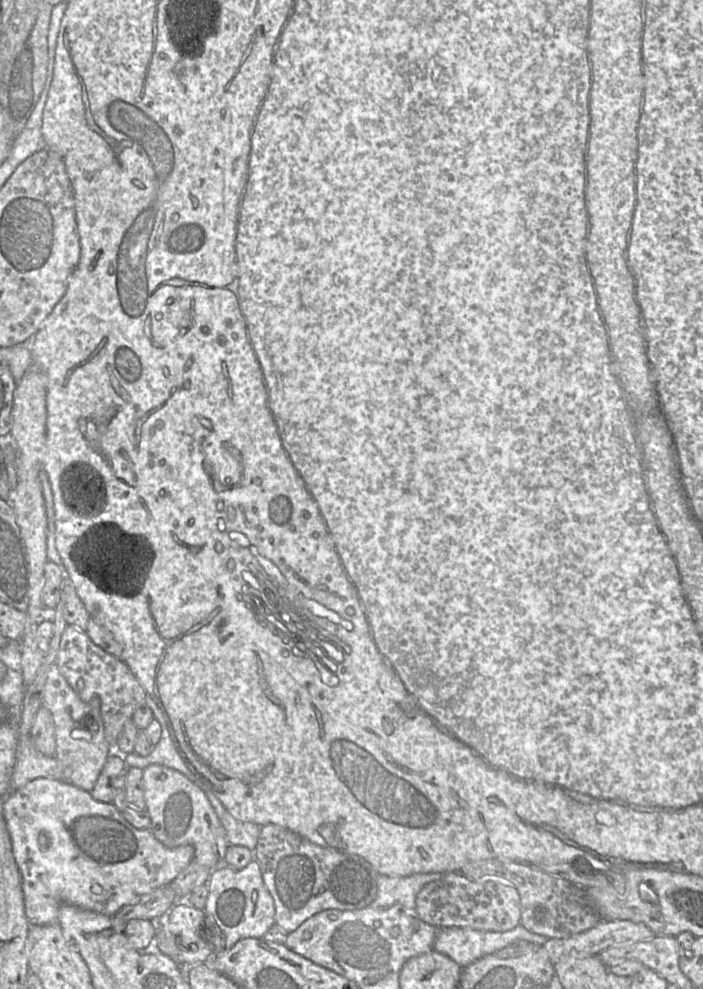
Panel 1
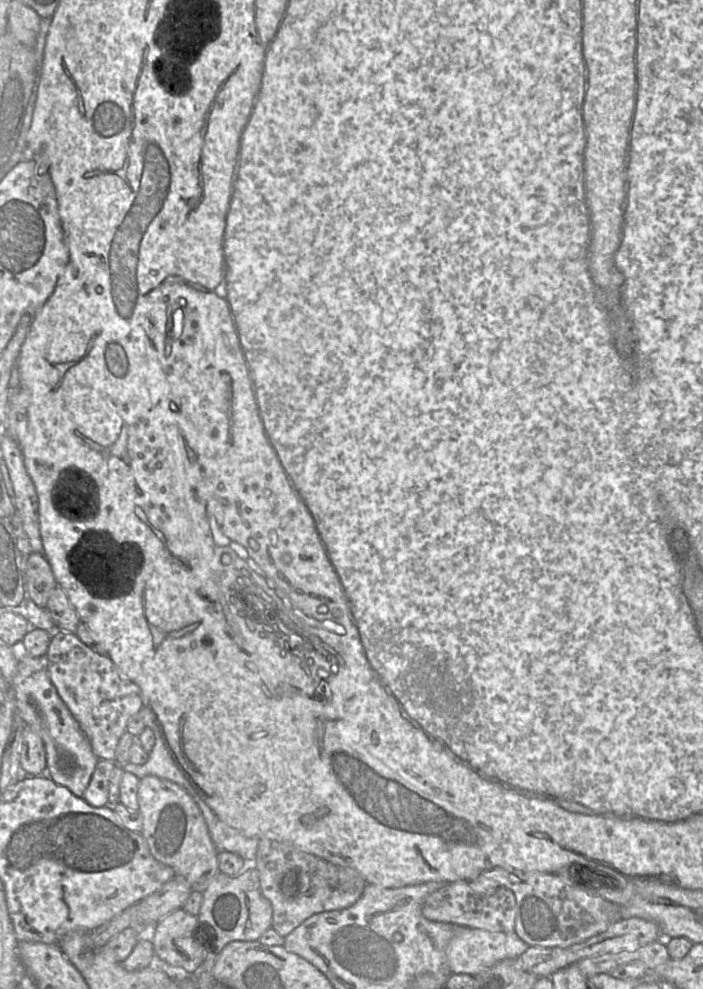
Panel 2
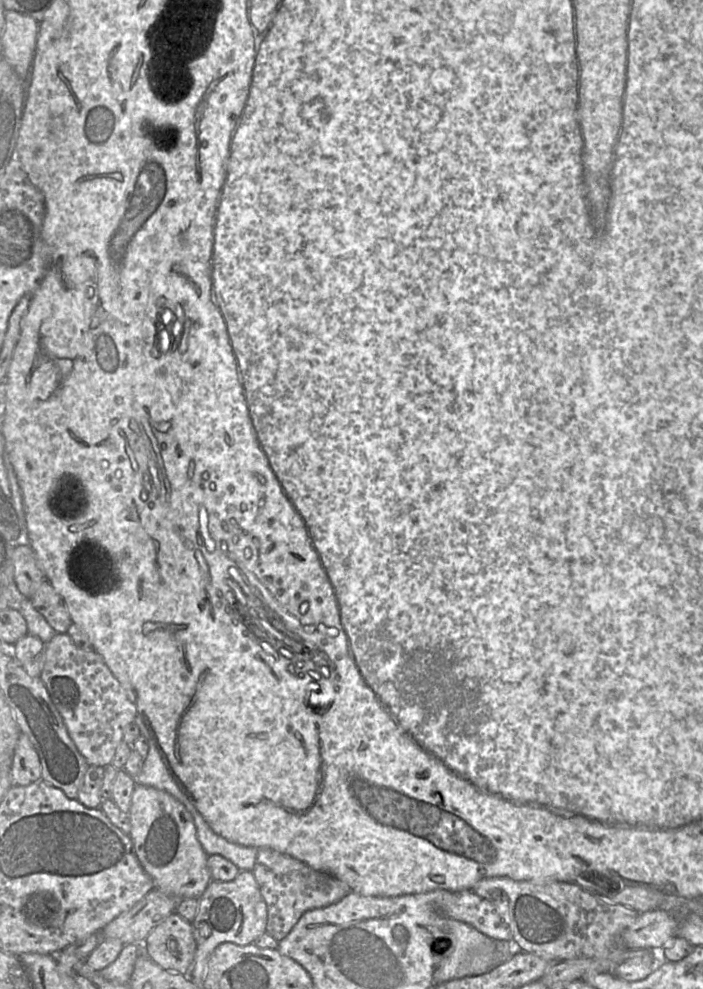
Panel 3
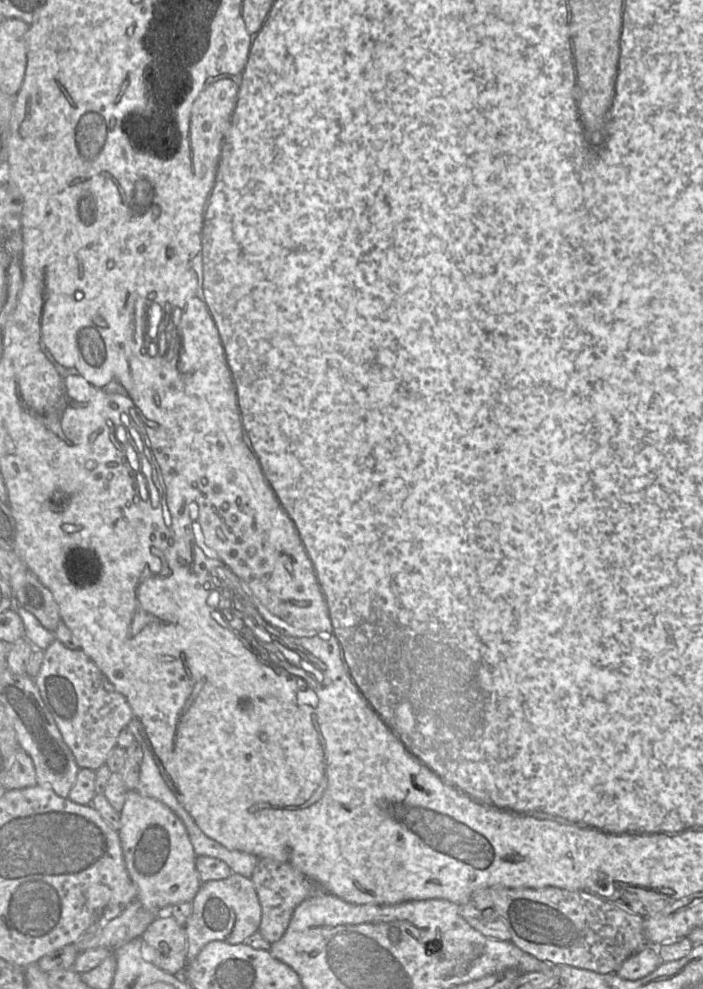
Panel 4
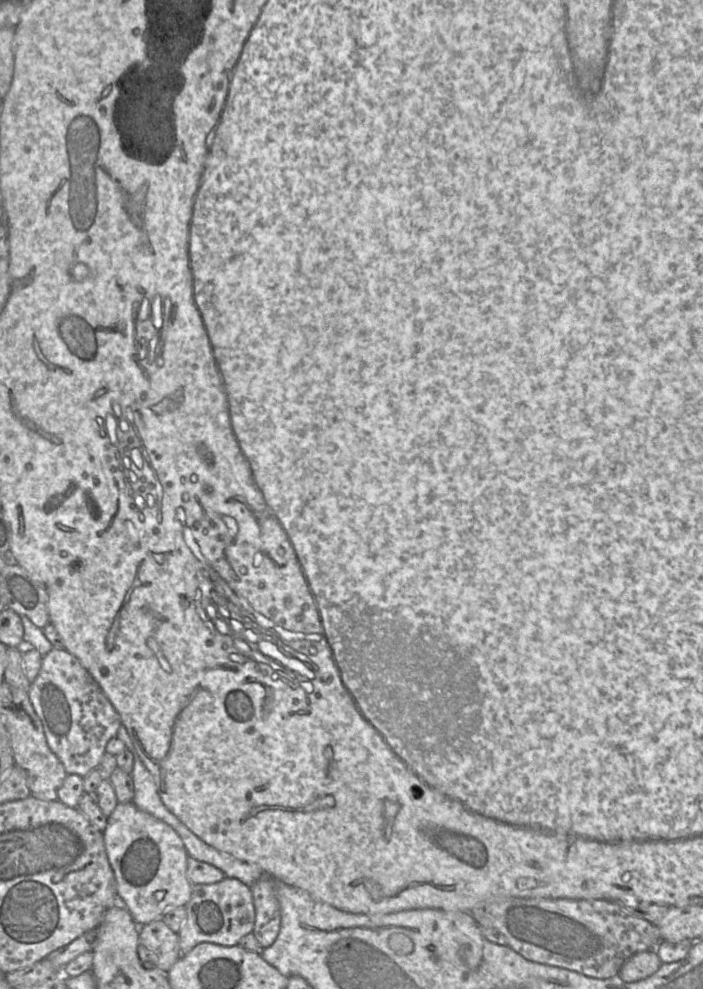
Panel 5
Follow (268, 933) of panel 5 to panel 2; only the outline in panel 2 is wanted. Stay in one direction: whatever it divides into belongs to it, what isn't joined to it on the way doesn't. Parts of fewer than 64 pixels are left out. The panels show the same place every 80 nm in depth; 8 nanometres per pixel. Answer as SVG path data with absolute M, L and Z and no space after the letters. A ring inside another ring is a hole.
M259 838L252 865L258 872L261 893L272 906L271 928L283 937L313 914L352 906L367 886L363 876L353 868L333 864L288 842L269 838Z

